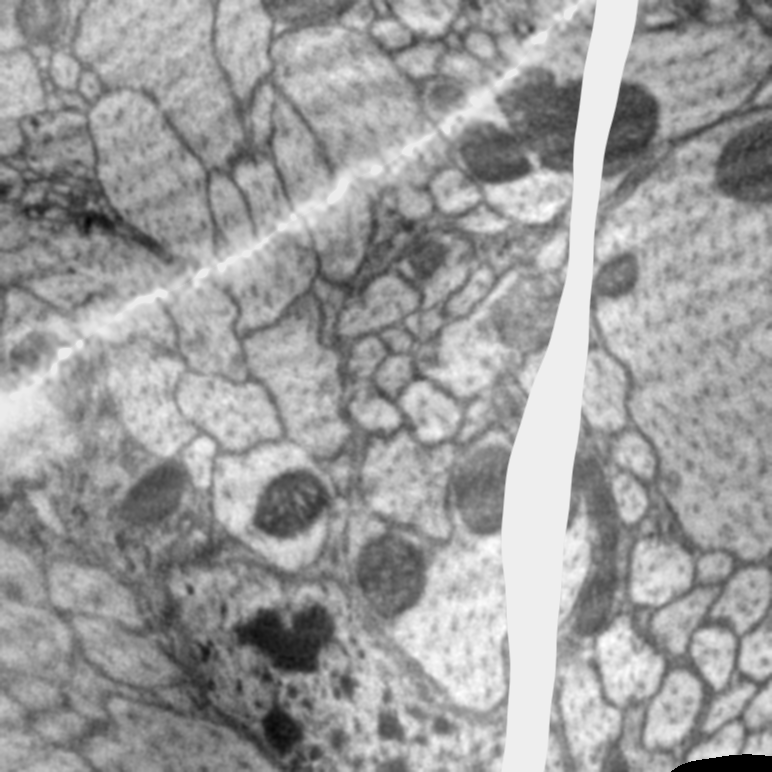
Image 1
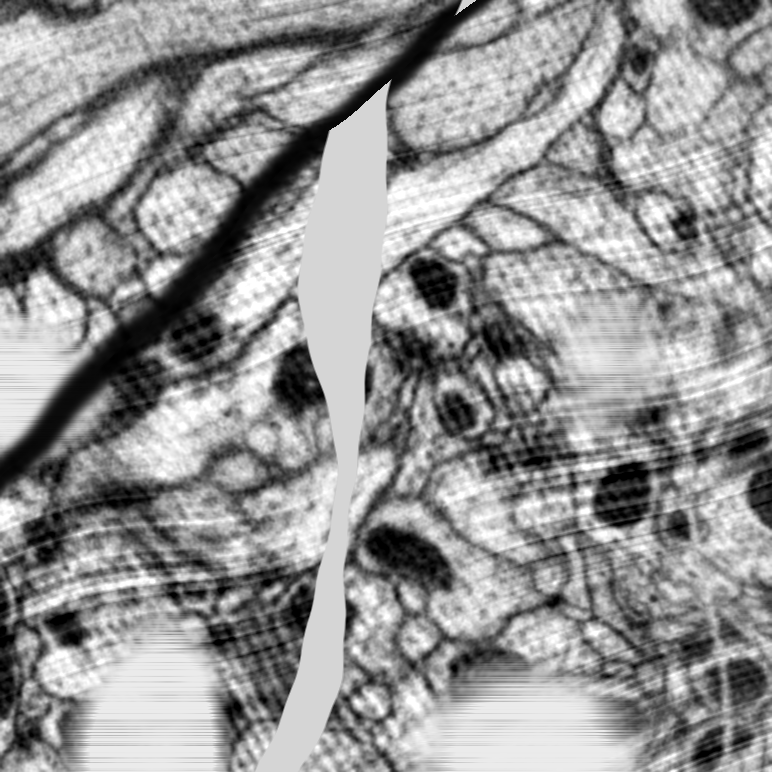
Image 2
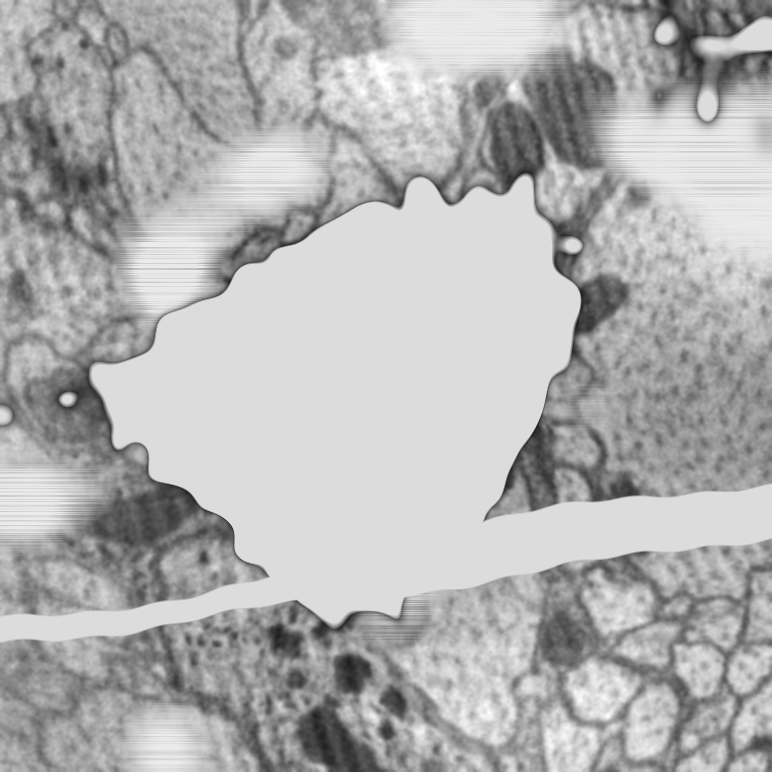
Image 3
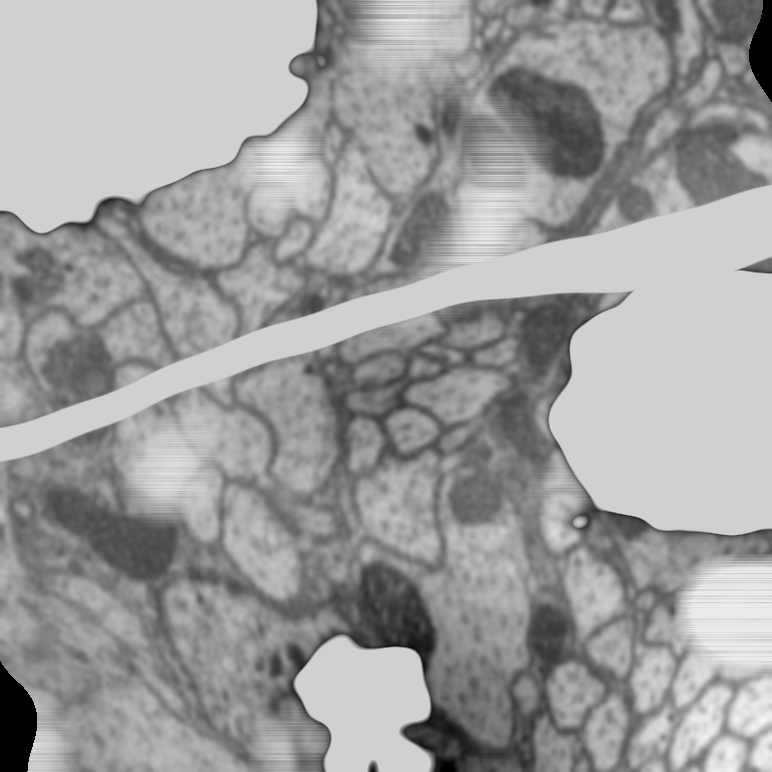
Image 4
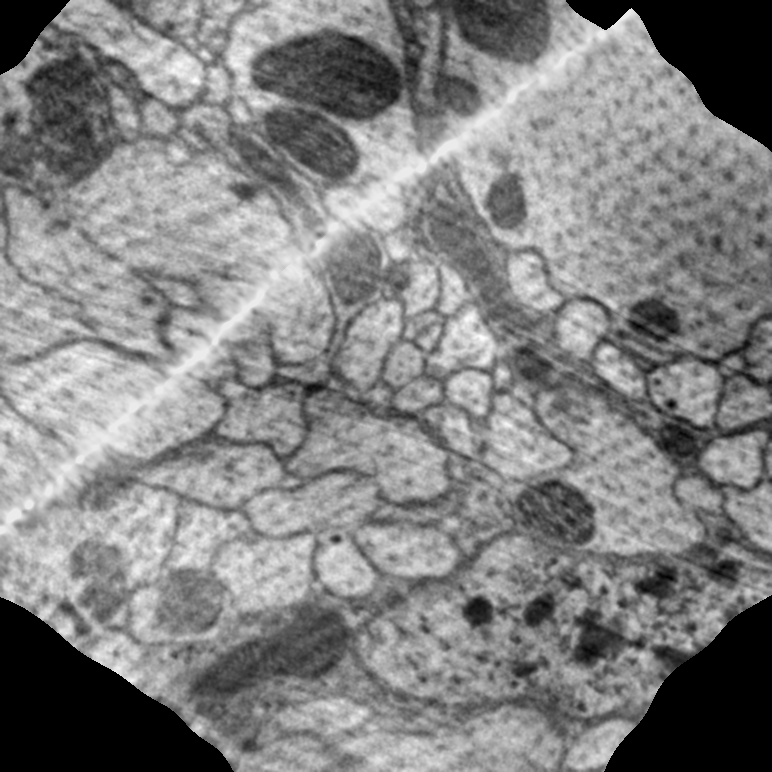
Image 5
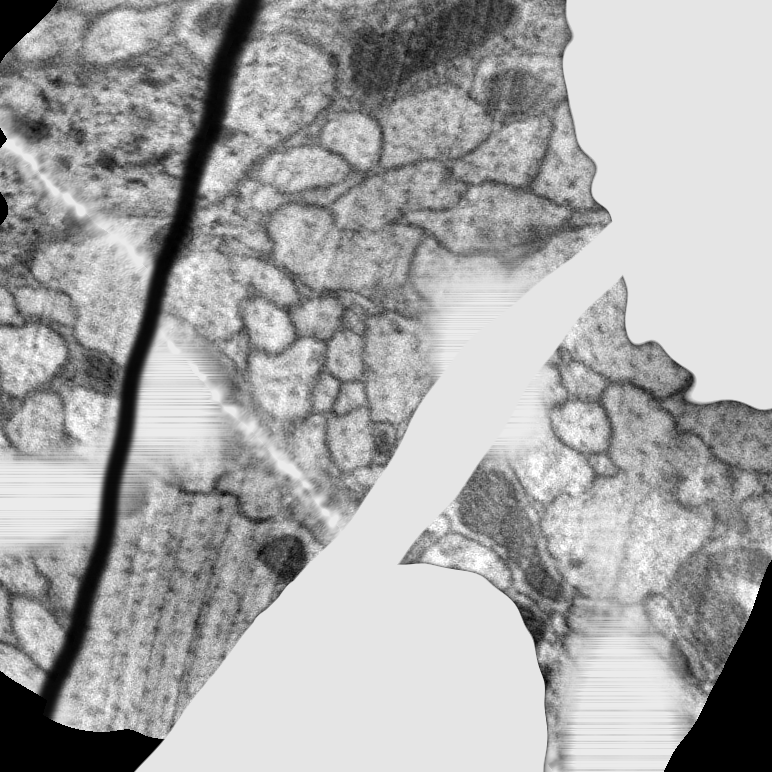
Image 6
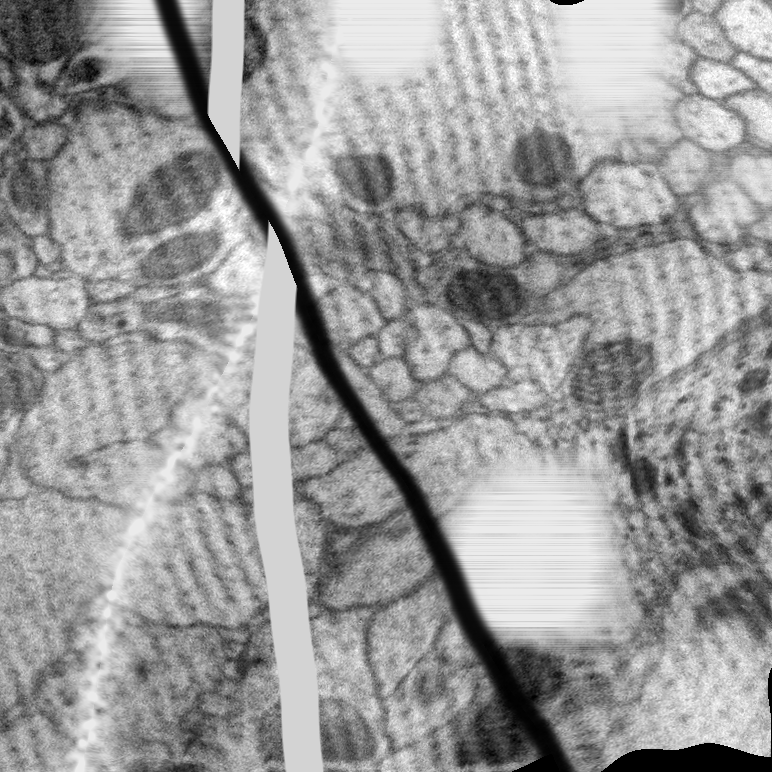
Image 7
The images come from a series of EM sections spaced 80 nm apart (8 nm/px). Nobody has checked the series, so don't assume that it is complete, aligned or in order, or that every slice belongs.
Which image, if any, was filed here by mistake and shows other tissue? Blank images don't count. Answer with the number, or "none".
2

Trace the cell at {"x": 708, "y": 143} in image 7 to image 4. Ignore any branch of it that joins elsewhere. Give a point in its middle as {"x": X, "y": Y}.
{"x": 653, "y": 672}

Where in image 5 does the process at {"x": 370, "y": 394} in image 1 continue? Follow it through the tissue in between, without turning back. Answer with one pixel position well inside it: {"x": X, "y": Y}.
{"x": 451, "y": 422}

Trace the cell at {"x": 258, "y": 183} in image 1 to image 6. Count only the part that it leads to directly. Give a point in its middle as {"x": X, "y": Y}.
{"x": 586, "y": 429}

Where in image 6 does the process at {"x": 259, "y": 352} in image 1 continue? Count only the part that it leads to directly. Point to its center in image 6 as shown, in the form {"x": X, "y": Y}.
{"x": 372, "y": 264}

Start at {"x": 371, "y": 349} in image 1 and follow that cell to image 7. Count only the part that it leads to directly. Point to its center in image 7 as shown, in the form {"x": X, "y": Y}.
{"x": 390, "y": 371}

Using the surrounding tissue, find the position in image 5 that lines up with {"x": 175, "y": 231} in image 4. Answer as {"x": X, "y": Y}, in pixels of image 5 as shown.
{"x": 141, "y": 427}

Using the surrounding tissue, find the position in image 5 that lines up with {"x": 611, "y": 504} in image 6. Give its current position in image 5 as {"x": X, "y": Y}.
{"x": 180, "y": 260}

